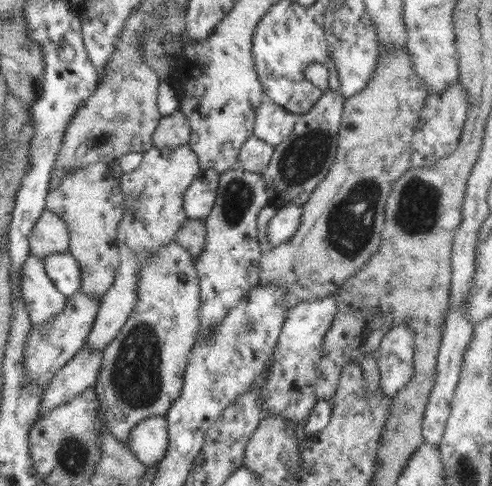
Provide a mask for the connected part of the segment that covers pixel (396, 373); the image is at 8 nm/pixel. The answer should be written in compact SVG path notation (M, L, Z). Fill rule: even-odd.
M396 324L385 332L380 346L374 352L379 368L379 388L385 396L393 397L416 374L413 358L416 356L410 326Z

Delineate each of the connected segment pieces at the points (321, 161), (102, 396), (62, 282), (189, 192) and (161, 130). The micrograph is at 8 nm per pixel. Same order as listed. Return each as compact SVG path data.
M315 63L308 66L304 77L322 90L320 98L309 112L299 115L292 134L274 147L271 161L263 168L261 175L269 196L268 205L276 209L297 204L303 205L316 185L326 176L336 158L339 132L342 125L342 113L345 96L328 88L329 72L326 66Z
M176 241L162 245L140 270L137 301L116 338L103 349L100 372L93 386L110 432L129 448L129 436L141 420L165 416L184 386L188 355L200 328L199 278L193 256Z
M69 251L45 256L43 264L46 275L64 296L70 297L80 291L82 267Z
M202 169L196 180L188 185L183 194L183 209L188 219L205 220L212 210L219 183L219 174Z
M178 108L170 116L160 119L158 128L152 136L153 146L176 148L188 145L191 134L190 124L184 113Z

